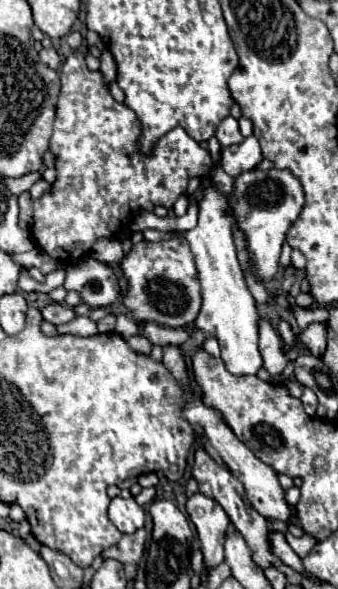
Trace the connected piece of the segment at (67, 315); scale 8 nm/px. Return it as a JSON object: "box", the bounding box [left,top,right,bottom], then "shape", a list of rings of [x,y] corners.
{"box":[42,302,76,326],"shape":[[[52,302],[52,304],[48,304],[46,308],[42,308],[42,316],[44,316],[44,320],[48,320],[48,322],[52,322],[52,324],[58,326],[58,324],[66,324],[66,322],[70,322],[76,314],[74,314],[72,308]]]}

